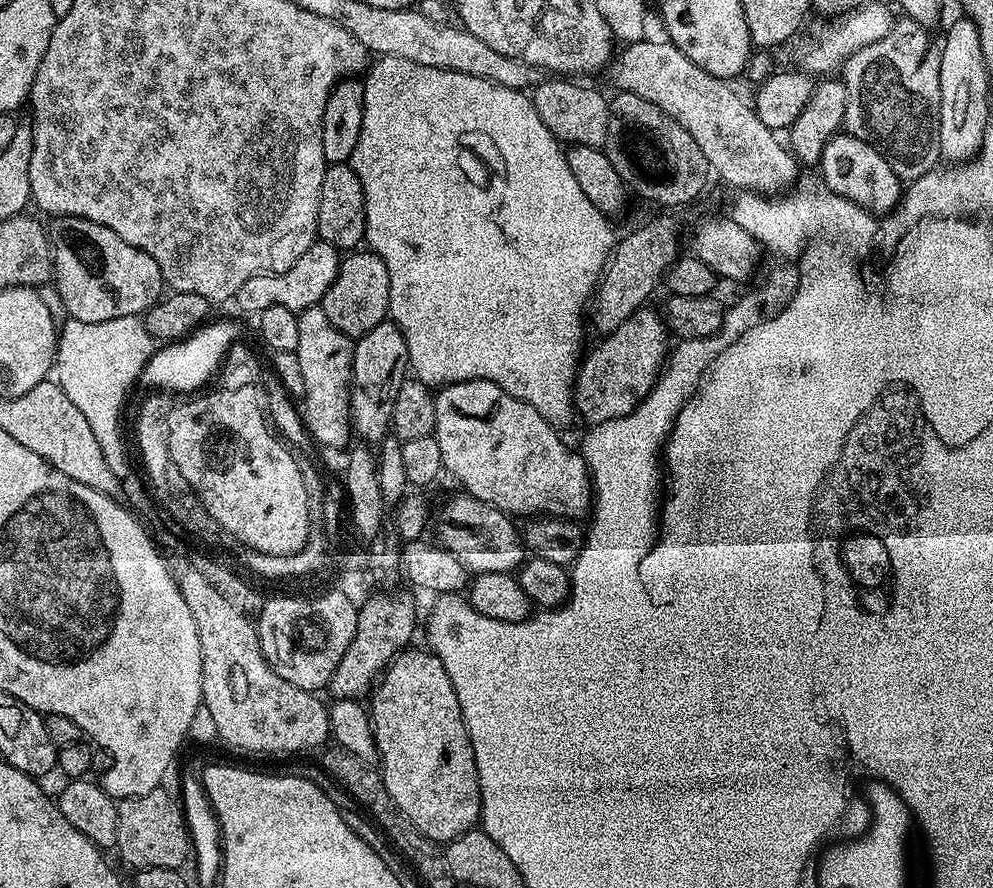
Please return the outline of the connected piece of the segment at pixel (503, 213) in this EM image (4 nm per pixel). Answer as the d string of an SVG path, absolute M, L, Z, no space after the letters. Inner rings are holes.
M397 56L379 57L371 65L367 75L363 77L363 82L364 113L362 114L362 134L358 134L358 146L354 146L354 154L350 163L352 169L356 171L358 178L362 182L362 190L366 198L366 230L364 231L364 240L367 247L375 252L377 256L380 256L382 262L386 262L386 270L390 274L388 315L392 323L400 327L401 334L406 338L406 350L408 351L411 375L429 386L457 384L463 380L489 380L498 386L502 386L502 390L506 390L514 398L518 398L522 402L534 406L534 410L538 410L538 414L542 414L542 418L546 418L546 422L550 422L553 426L561 426L560 424L566 423L568 419L573 419L574 405L572 403L572 390L582 359L580 347L584 344L586 309L589 307L593 292L596 291L596 285L600 282L600 277L604 275L604 267L608 265L608 258L612 255L614 247L614 235L612 236L612 228L608 225L611 224L609 217L600 213L594 206L594 202L590 202L590 198L586 198L586 194L582 194L582 186L578 186L578 178L574 178L574 174L570 170L568 158L561 141L557 140L554 133L548 129L546 122L542 122L542 118L538 118L538 110L534 110L531 99L521 89L498 86L486 78L474 78L470 74L451 72L445 68L427 68L421 64L403 60Z

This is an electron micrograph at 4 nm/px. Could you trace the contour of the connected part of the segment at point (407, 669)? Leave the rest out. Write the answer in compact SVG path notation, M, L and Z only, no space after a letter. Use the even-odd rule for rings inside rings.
M416 647L401 652L375 685L370 696L372 729L390 798L423 836L447 842L480 824L480 779L446 666L431 650Z

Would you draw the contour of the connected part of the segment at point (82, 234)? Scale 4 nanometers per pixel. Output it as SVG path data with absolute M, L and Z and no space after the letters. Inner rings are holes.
M81 216L56 218L51 223L50 237L55 259L54 285L60 291L60 300L71 319L97 324L110 322L110 318L140 316L165 295L166 285L162 270L158 270L158 262L154 262L150 254L138 250L138 246L130 246L130 242L118 238L114 230Z

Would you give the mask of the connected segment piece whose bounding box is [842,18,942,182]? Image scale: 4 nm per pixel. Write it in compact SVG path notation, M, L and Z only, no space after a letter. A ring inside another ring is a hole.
M900 18L893 23L892 29L884 38L862 46L842 65L842 79L846 86L846 114L843 131L854 138L870 142L890 162L894 174L901 181L911 182L922 178L922 174L931 172L941 163L940 134L928 134L928 124L924 114L904 90L888 90L888 82L882 80L888 72L882 72L882 66L876 68L874 60L892 62L894 66L910 66L920 62L922 40L930 35L929 29L918 22ZM916 60L916 62L914 62Z

